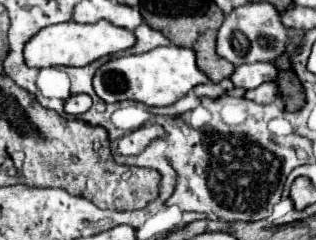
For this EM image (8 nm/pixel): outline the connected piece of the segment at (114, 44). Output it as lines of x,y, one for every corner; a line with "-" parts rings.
106,20
96,24
76,24
76,22
64,22
42,28
24,50
26,64
32,68
48,68
48,66
88,66
96,62
102,56
116,54
120,50
128,50
136,44
134,32
114,26

